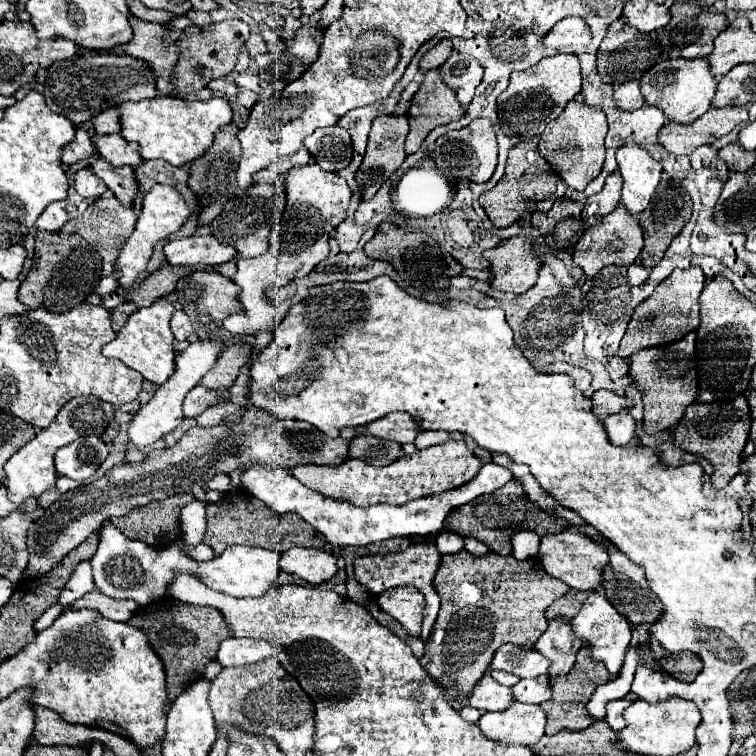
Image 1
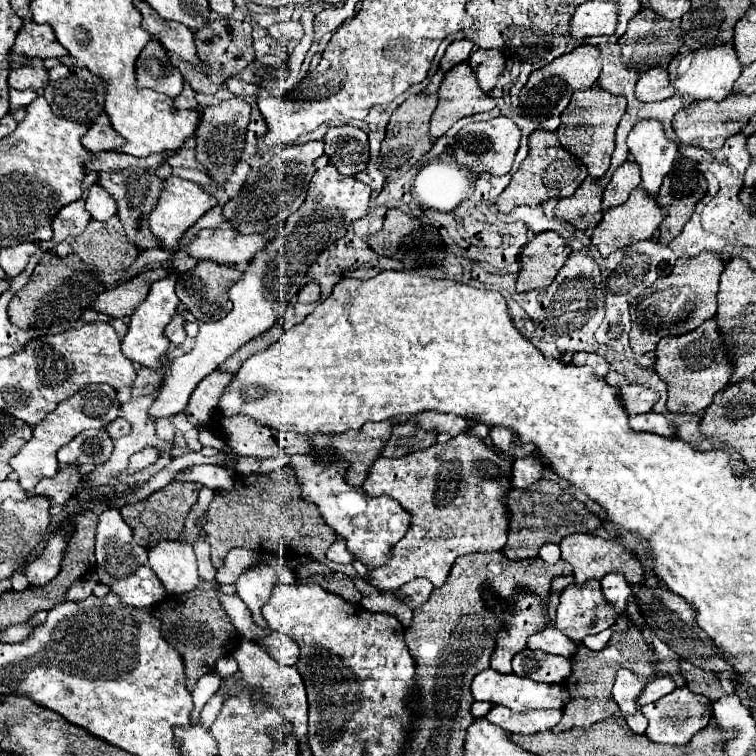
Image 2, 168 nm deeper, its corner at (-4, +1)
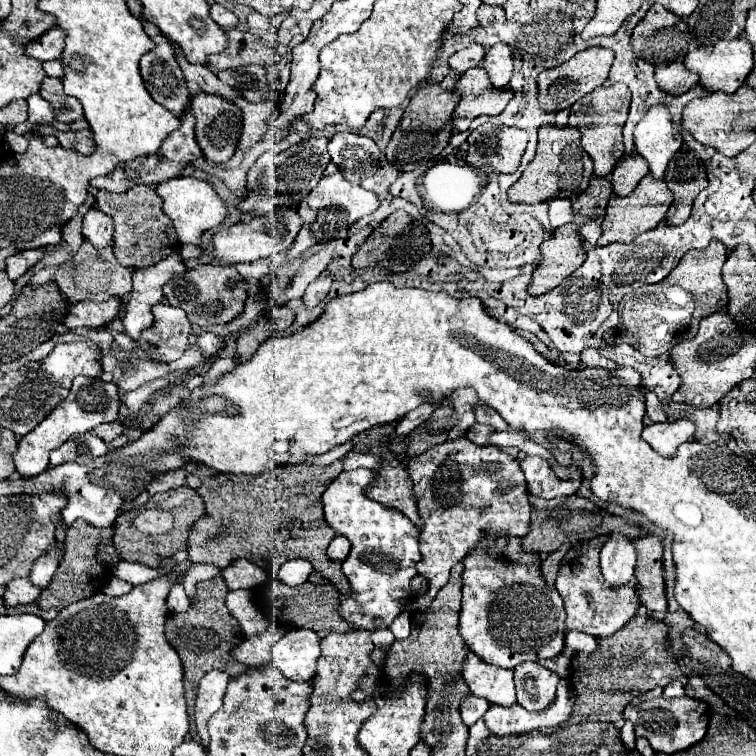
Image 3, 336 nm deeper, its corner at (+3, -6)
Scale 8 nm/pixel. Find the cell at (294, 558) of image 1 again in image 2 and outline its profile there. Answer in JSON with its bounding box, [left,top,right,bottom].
[327,537,353,563]

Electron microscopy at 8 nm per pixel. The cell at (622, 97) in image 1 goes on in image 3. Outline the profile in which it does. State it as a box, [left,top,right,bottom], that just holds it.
[656,64,698,96]

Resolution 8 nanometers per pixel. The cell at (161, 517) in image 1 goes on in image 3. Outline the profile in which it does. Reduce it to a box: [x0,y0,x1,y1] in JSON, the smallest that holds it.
[114,486,204,568]

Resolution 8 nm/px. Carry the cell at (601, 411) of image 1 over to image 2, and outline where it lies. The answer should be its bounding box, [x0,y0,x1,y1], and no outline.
[621,385,659,415]

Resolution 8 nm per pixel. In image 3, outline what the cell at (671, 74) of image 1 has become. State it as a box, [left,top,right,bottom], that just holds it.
[686,38,754,94]

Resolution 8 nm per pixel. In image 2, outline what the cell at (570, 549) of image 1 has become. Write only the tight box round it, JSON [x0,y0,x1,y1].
[561,533,645,585]

